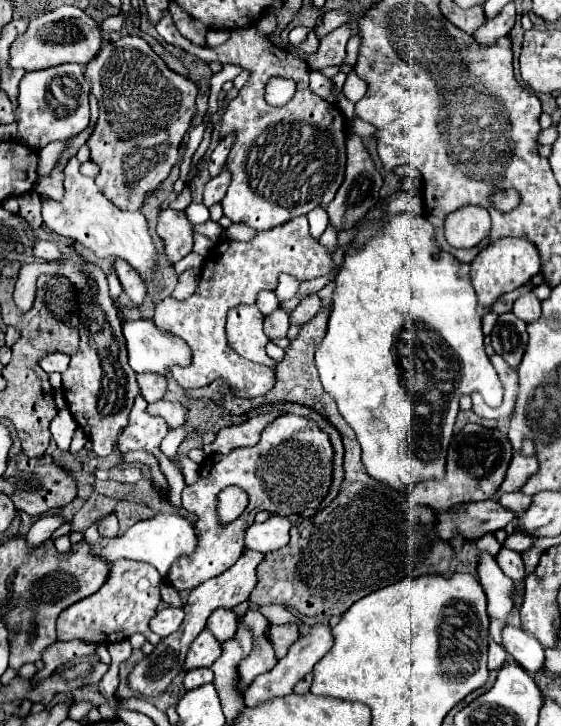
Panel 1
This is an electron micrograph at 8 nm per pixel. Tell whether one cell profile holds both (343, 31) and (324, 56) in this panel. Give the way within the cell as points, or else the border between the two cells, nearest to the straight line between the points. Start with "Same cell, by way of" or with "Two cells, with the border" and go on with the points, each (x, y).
Same cell, by way of (324, 55)

